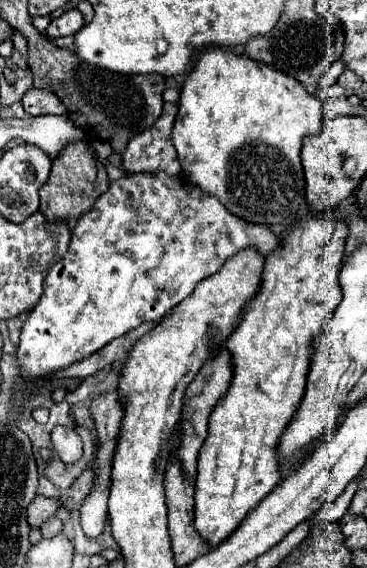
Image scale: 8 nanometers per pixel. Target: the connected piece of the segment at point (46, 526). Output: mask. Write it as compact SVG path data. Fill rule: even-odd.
M53 515L41 525L41 533L43 533L43 537L51 537L51 535L57 535L61 531L61 527L63 527L61 519L57 515Z

